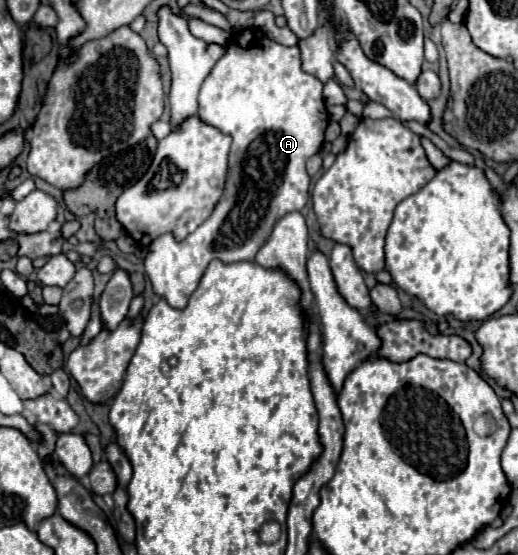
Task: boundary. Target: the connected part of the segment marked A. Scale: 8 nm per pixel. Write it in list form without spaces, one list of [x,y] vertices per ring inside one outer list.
[[[256,27],[232,37],[228,51],[216,61],[198,95],[200,119],[234,139],[226,189],[214,213],[182,243],[166,233],[150,245],[144,267],[158,297],[184,309],[212,259],[228,265],[254,261],[276,219],[306,205],[310,187],[306,159],[320,151],[328,125],[322,87],[300,67],[296,47],[274,43]]]

